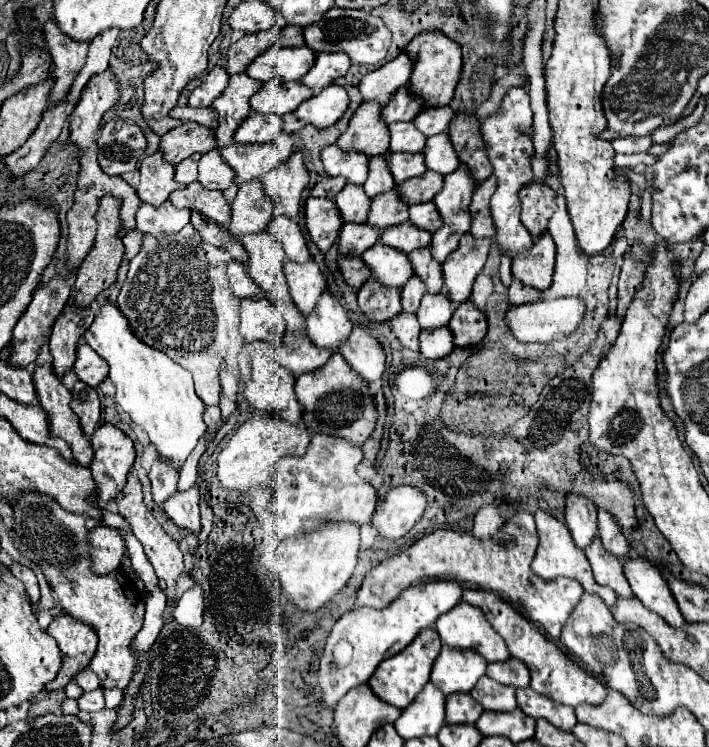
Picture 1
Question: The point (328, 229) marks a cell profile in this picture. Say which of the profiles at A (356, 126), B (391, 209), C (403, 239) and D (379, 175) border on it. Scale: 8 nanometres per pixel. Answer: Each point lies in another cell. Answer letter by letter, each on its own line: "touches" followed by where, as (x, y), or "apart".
A: apart
B: apart
C: apart
D: apart

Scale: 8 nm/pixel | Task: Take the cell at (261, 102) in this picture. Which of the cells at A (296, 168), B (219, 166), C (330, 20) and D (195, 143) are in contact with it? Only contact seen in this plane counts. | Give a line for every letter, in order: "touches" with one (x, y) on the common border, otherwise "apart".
A: apart
B: apart
C: apart
D: apart

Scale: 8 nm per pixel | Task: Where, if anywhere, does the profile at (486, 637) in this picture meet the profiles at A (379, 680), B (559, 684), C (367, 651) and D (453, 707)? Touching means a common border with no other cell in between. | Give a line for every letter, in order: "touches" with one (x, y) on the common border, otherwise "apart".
A: touches (439, 636)
B: touches (489, 625)
C: touches (445, 612)
D: apart

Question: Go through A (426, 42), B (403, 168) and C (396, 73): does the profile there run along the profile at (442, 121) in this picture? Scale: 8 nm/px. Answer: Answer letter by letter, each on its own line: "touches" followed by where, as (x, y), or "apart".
A: touches (434, 106)
B: apart
C: apart

